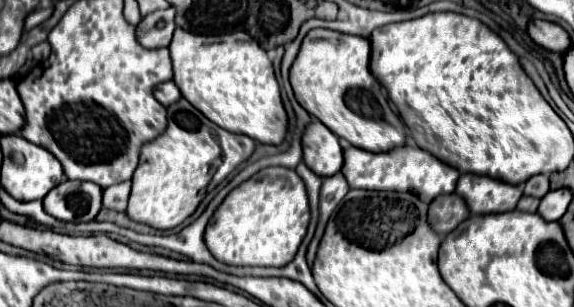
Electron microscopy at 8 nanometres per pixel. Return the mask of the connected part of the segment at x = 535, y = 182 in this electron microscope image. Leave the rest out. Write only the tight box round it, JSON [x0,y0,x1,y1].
[524,176,550,198]

